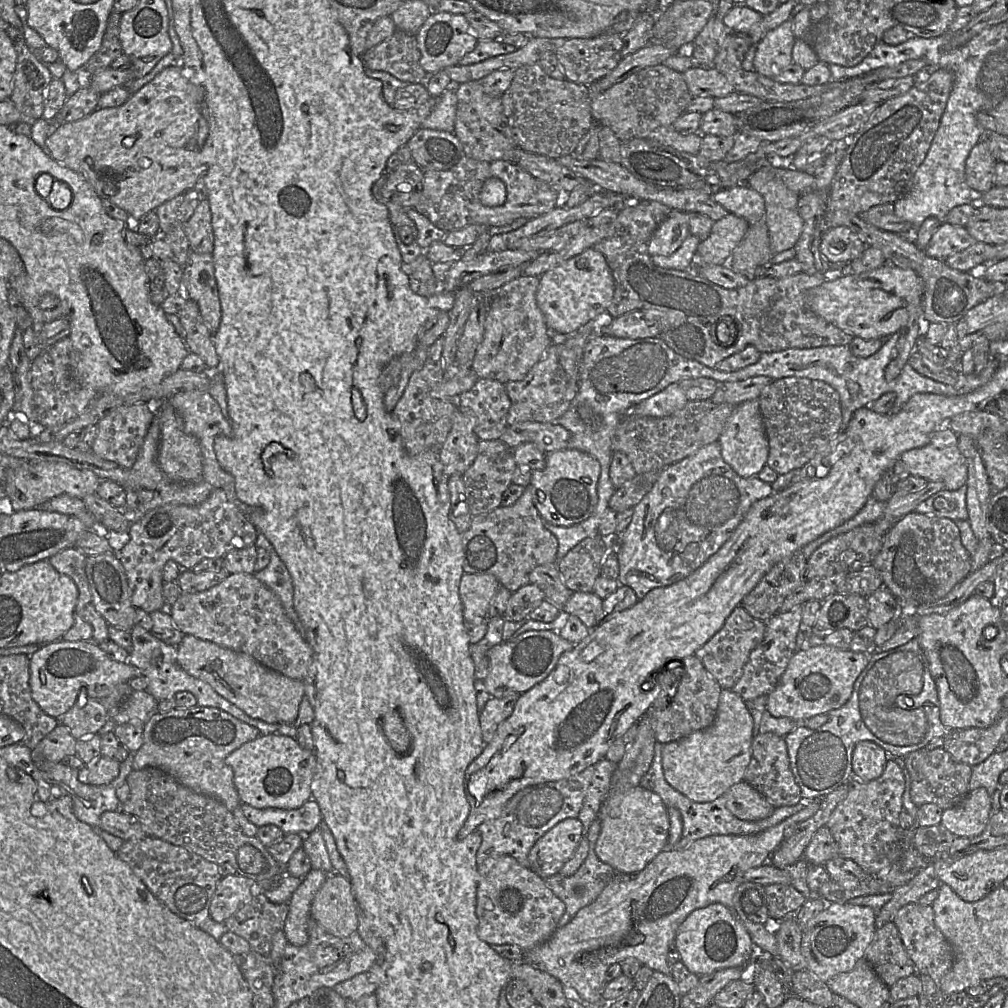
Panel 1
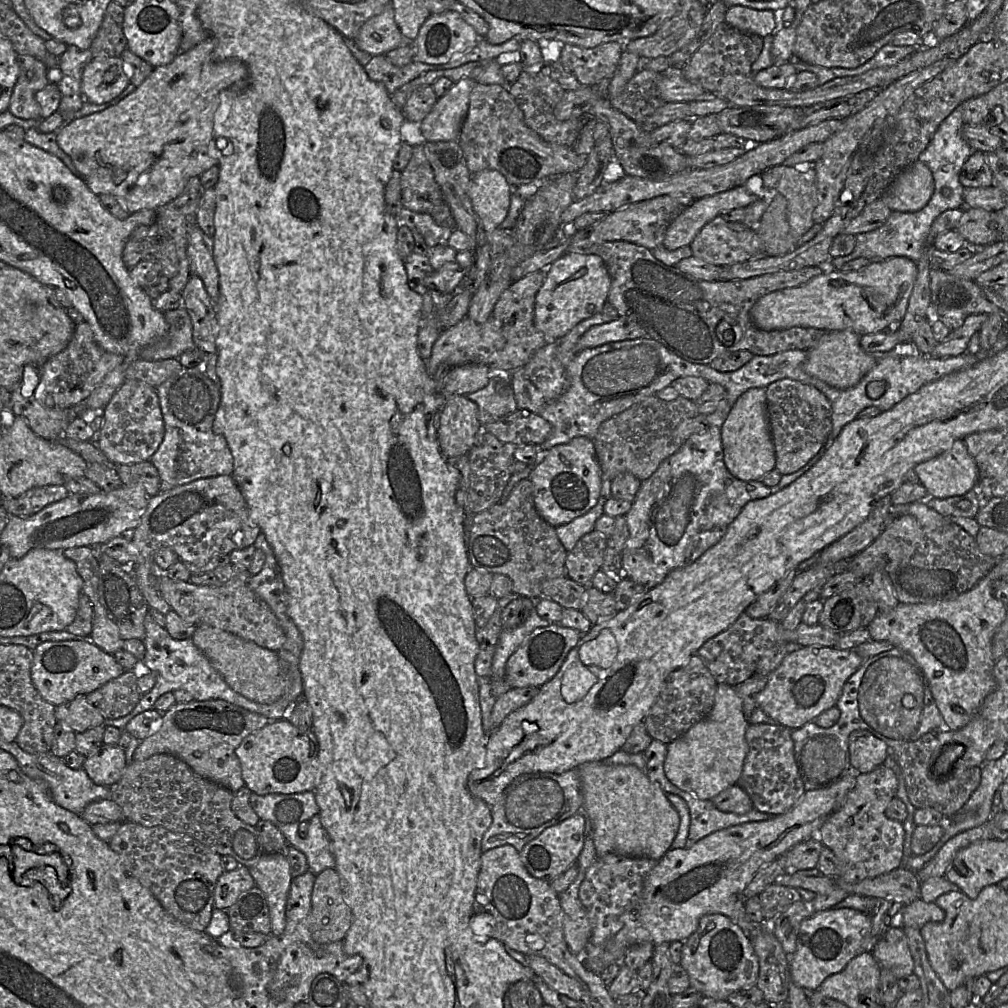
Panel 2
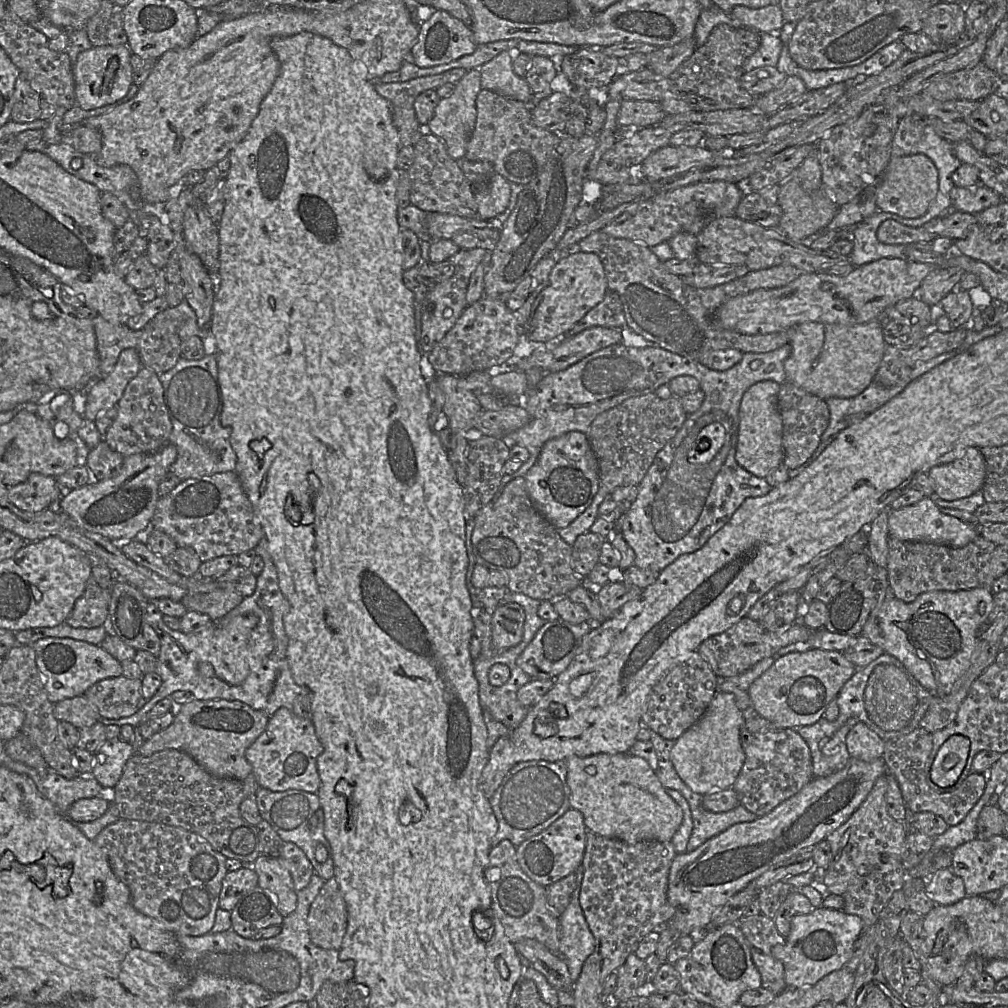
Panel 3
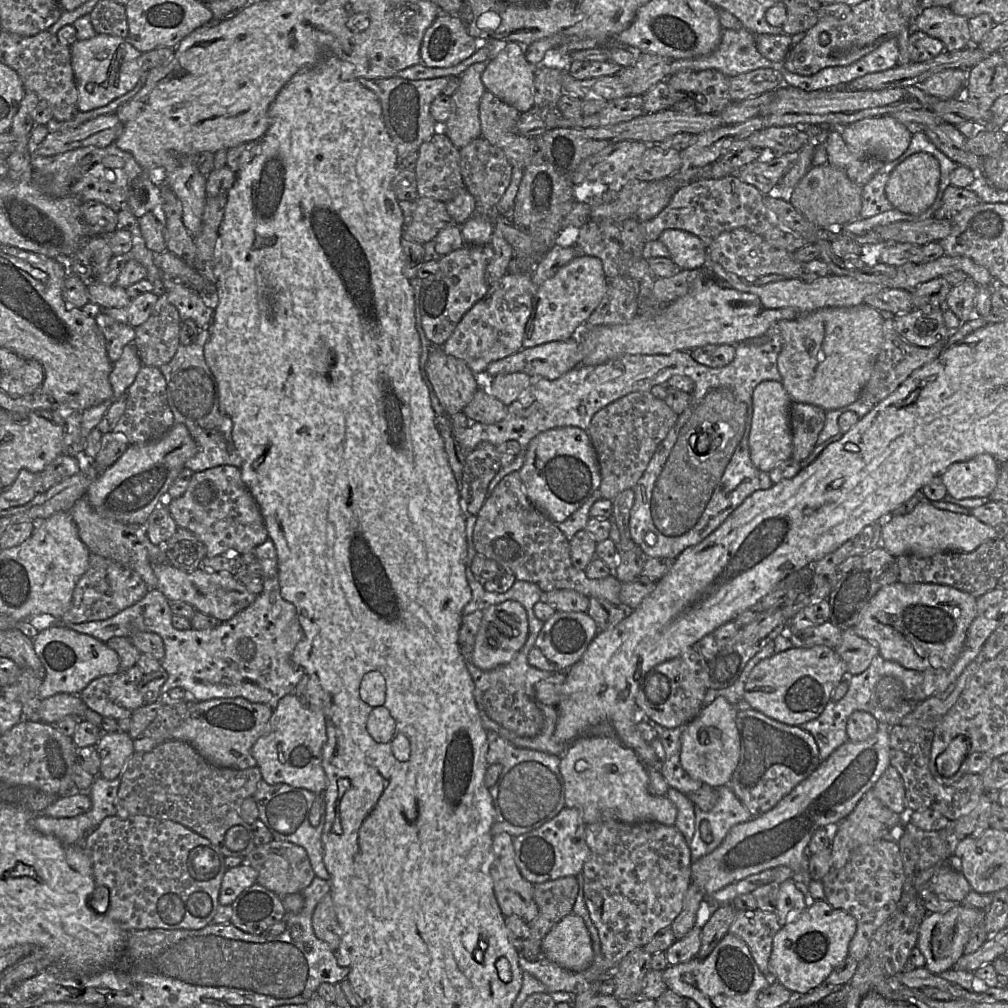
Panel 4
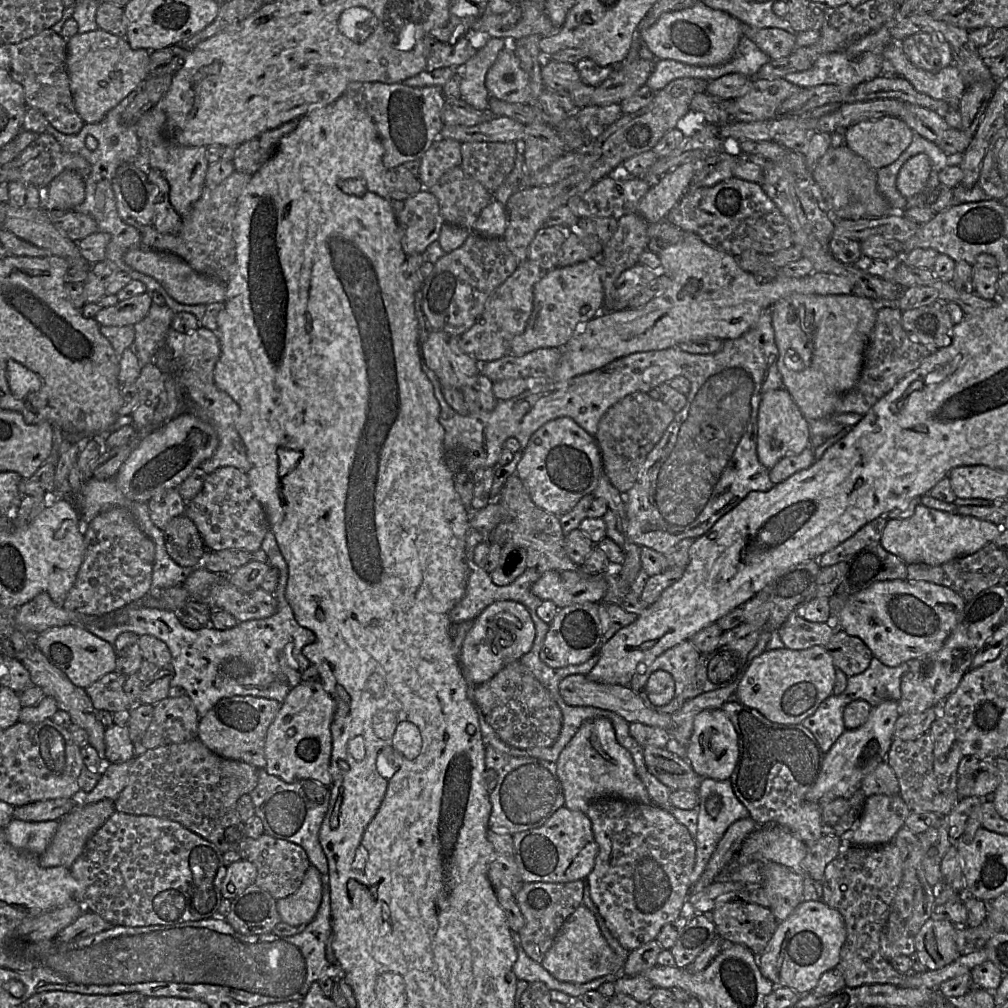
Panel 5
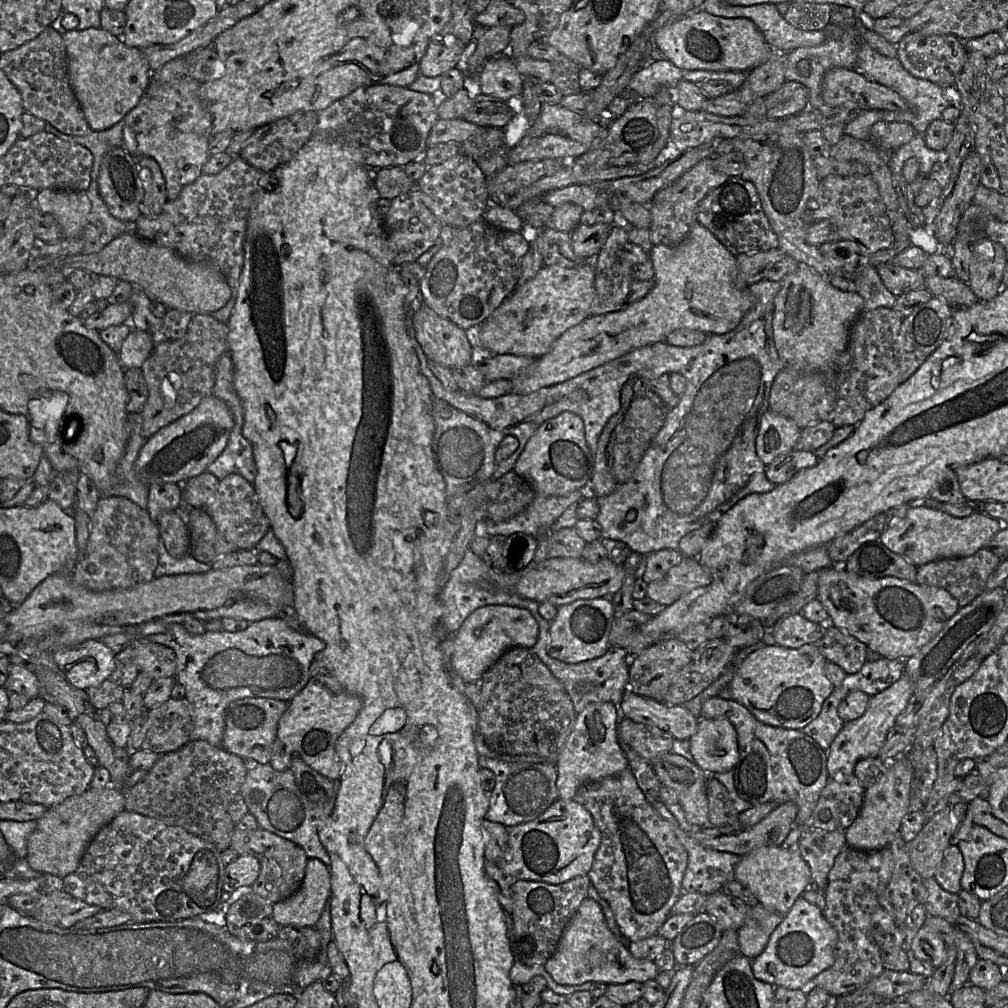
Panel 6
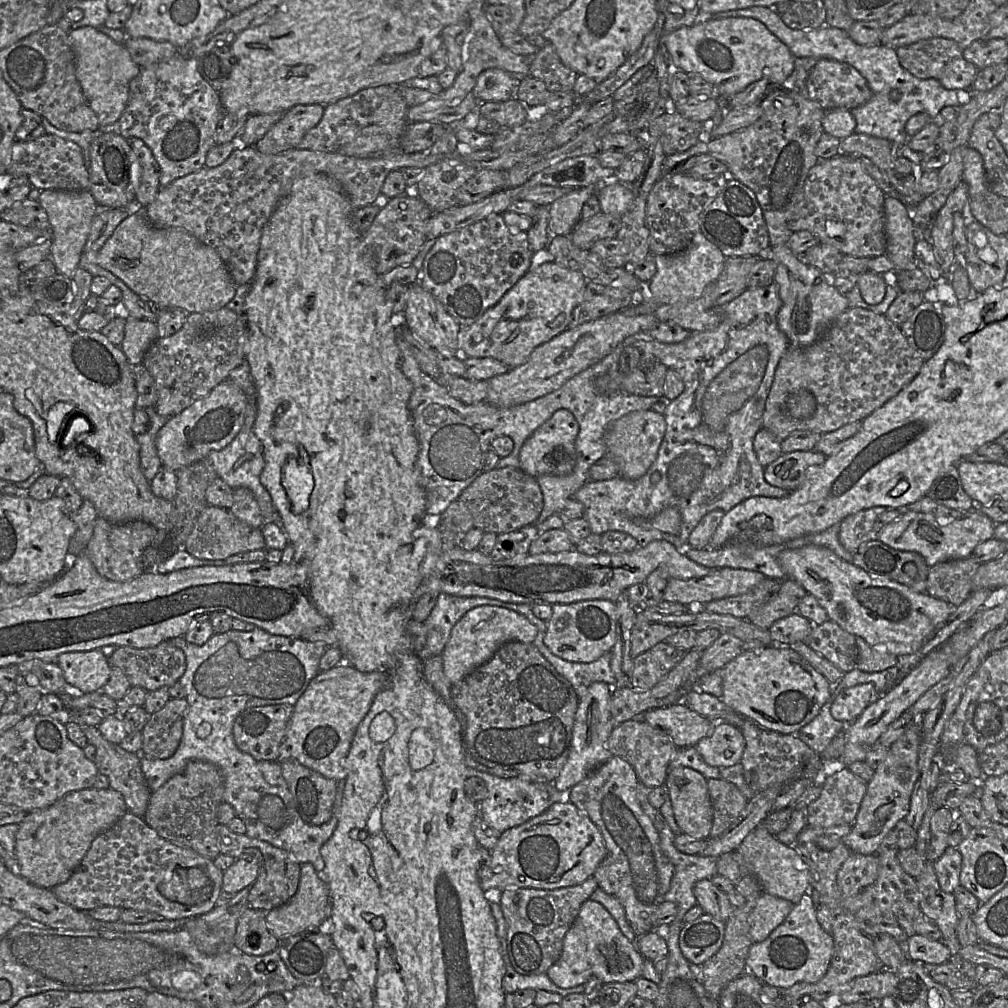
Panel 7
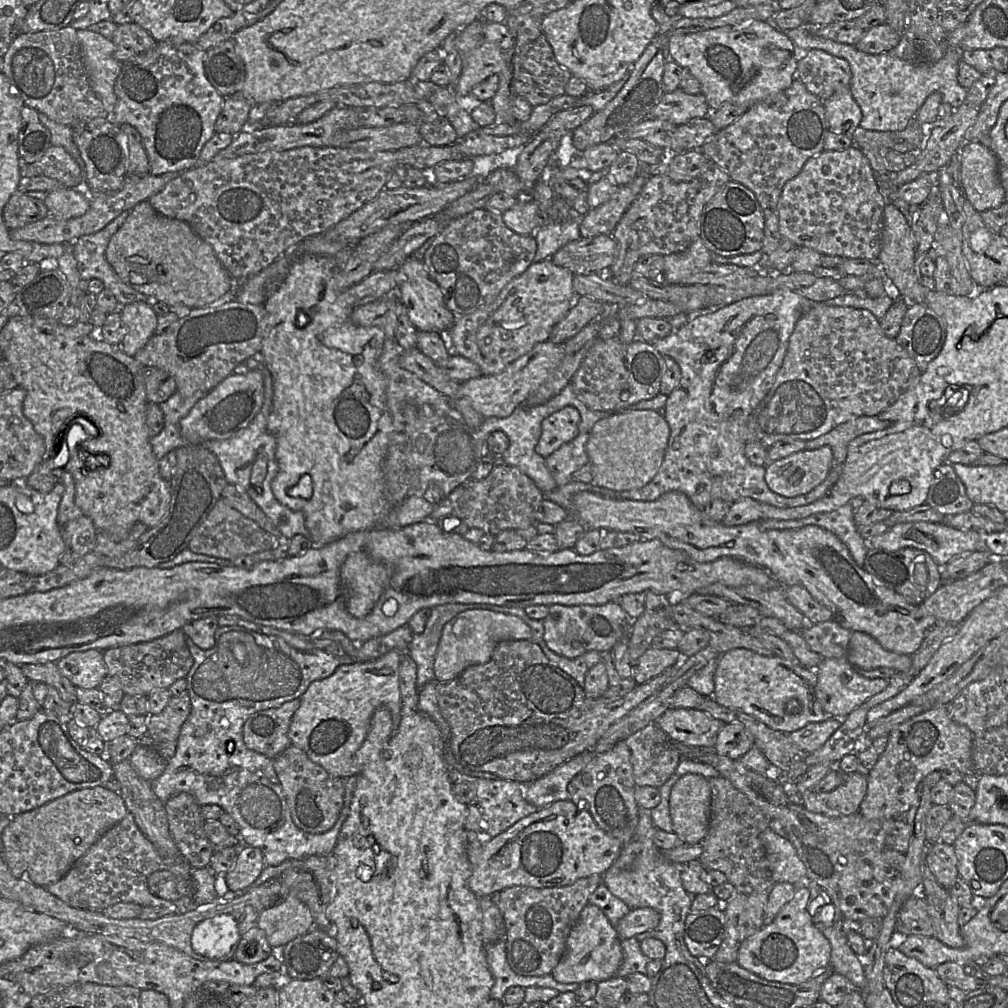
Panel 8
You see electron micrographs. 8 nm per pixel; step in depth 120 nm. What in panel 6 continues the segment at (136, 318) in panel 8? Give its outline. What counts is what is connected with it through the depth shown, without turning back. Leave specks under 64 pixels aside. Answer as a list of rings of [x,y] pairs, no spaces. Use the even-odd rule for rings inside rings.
[[[133,328],[118,352],[120,364],[124,369],[140,369],[155,344],[154,338],[148,332]]]

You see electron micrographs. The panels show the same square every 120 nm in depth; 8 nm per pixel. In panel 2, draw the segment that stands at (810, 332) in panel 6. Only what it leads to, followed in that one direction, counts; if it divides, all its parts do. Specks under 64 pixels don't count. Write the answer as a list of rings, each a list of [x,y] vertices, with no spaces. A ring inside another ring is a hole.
[[[851,330],[826,331],[818,343],[808,351],[804,371],[826,384],[848,389],[855,386],[876,364],[877,356],[865,352],[860,346],[860,336]]]

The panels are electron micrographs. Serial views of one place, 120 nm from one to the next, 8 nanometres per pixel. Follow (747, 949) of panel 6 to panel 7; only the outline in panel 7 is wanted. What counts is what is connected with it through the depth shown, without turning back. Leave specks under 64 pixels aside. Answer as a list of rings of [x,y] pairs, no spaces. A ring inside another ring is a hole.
[[[763,893],[750,916],[750,937],[753,943],[767,939],[770,933],[785,921],[793,906],[794,904],[786,899]]]

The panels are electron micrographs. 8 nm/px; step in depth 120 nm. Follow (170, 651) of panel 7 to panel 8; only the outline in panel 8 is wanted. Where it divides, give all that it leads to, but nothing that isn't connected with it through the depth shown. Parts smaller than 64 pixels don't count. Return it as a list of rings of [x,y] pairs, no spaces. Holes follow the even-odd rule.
[[[180,630],[173,631],[152,641],[114,647],[103,651],[107,675],[119,681],[126,695],[148,696],[156,689],[168,689],[176,680],[187,676],[193,658]]]

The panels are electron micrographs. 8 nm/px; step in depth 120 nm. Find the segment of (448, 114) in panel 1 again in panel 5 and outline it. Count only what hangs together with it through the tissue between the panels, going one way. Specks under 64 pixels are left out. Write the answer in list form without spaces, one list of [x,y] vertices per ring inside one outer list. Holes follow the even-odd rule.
[[[491,37],[487,43],[481,49],[477,50],[476,54],[462,66],[460,83],[461,99],[477,110],[487,111],[490,98],[490,93],[485,85],[487,72],[496,60],[498,54],[505,49],[506,46],[512,46],[513,41],[515,40],[512,38],[502,39]]]

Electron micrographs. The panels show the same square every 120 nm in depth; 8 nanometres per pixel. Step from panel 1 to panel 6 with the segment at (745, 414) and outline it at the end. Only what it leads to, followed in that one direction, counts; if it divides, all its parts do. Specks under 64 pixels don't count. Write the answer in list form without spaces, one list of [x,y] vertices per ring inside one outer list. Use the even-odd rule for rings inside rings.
[[[769,409],[763,414],[756,439],[756,454],[766,466],[778,456],[793,450],[800,436],[801,429],[789,418],[776,414]]]

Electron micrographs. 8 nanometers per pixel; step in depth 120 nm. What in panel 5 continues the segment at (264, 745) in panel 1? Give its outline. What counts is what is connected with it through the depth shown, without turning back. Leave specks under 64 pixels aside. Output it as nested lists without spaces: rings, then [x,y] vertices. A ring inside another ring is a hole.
[[[320,680],[301,682],[281,703],[270,724],[265,739],[265,770],[287,783],[315,780],[327,787],[332,785],[330,761],[332,752],[331,723],[336,709],[335,700],[326,692]]]

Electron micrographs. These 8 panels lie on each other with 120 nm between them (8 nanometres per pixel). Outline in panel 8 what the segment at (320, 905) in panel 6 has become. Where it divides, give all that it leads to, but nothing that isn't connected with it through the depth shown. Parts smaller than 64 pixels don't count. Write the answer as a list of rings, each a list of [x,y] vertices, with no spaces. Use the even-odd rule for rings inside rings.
[[[288,895],[264,909],[257,920],[257,927],[265,932],[273,953],[314,926],[309,908],[295,895]]]

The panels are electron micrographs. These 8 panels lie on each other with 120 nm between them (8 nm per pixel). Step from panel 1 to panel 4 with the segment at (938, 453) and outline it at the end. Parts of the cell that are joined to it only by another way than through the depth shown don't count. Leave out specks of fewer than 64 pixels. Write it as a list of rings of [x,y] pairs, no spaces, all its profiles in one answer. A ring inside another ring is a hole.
[[[989,454],[955,462],[940,475],[947,493],[957,500],[988,498],[997,485],[1000,463]]]

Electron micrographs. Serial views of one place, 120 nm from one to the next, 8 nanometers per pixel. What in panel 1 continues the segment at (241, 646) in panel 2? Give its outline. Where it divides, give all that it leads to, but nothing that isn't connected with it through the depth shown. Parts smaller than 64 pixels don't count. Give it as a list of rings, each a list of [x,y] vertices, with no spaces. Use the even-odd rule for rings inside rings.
[[[184,635],[177,646],[177,662],[190,675],[203,680],[222,697],[236,705],[248,716],[267,723],[292,723],[305,695],[304,682],[273,671],[252,656]]]

